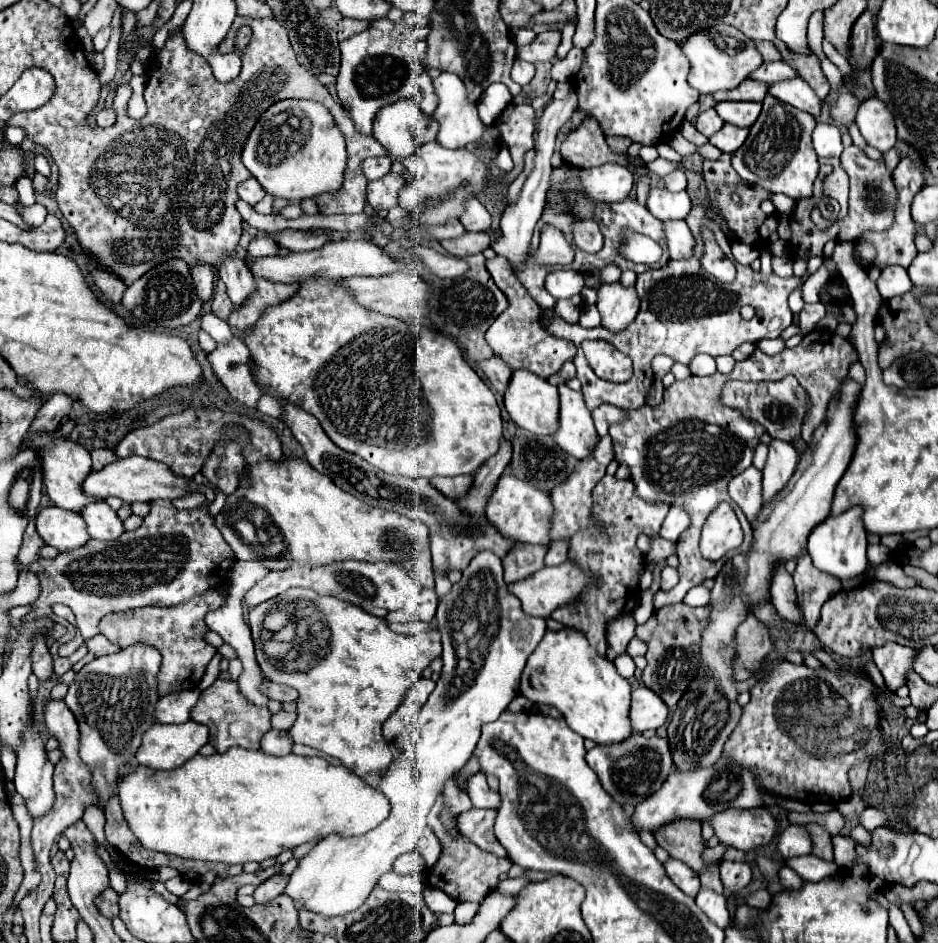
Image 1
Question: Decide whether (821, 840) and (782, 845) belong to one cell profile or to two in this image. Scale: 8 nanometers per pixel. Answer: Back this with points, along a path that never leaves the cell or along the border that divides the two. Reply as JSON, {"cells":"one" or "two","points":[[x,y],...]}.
{"cells":"two","points":[[801,825],[801,827],[804,828],[804,830],[806,830],[806,832],[809,834],[809,837],[811,838],[811,854]]}

